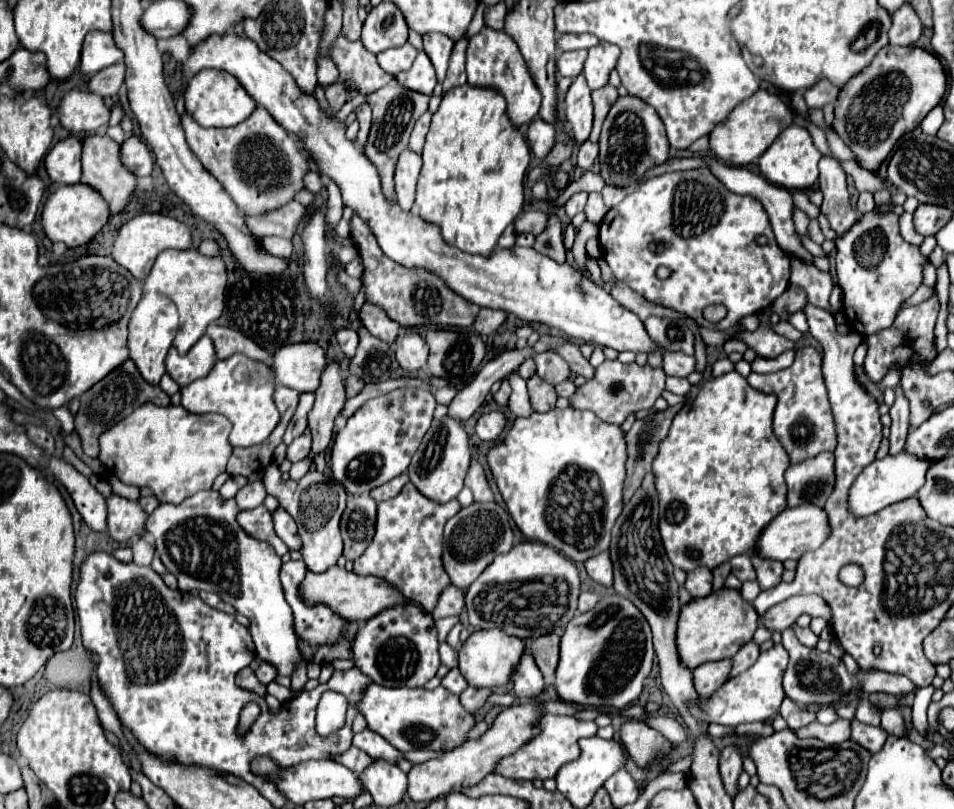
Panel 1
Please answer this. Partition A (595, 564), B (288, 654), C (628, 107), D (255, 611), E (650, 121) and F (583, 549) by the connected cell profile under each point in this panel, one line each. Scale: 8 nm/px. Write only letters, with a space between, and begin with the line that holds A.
A
B D
C E
F

